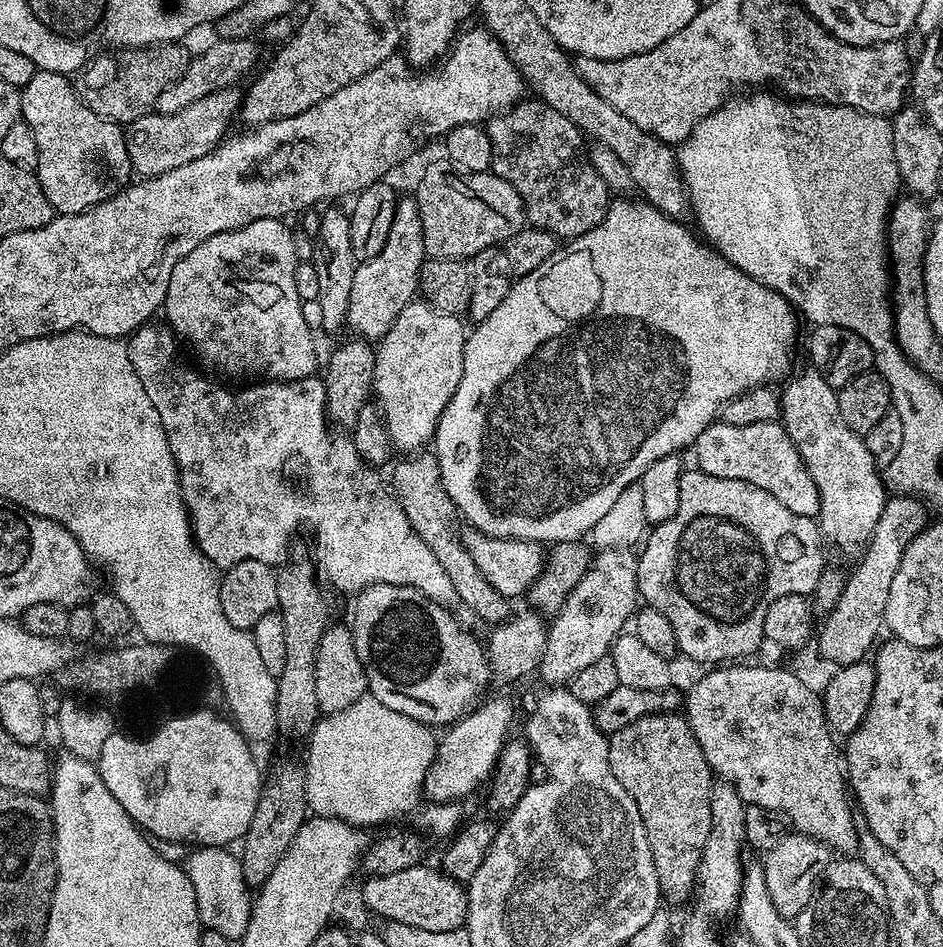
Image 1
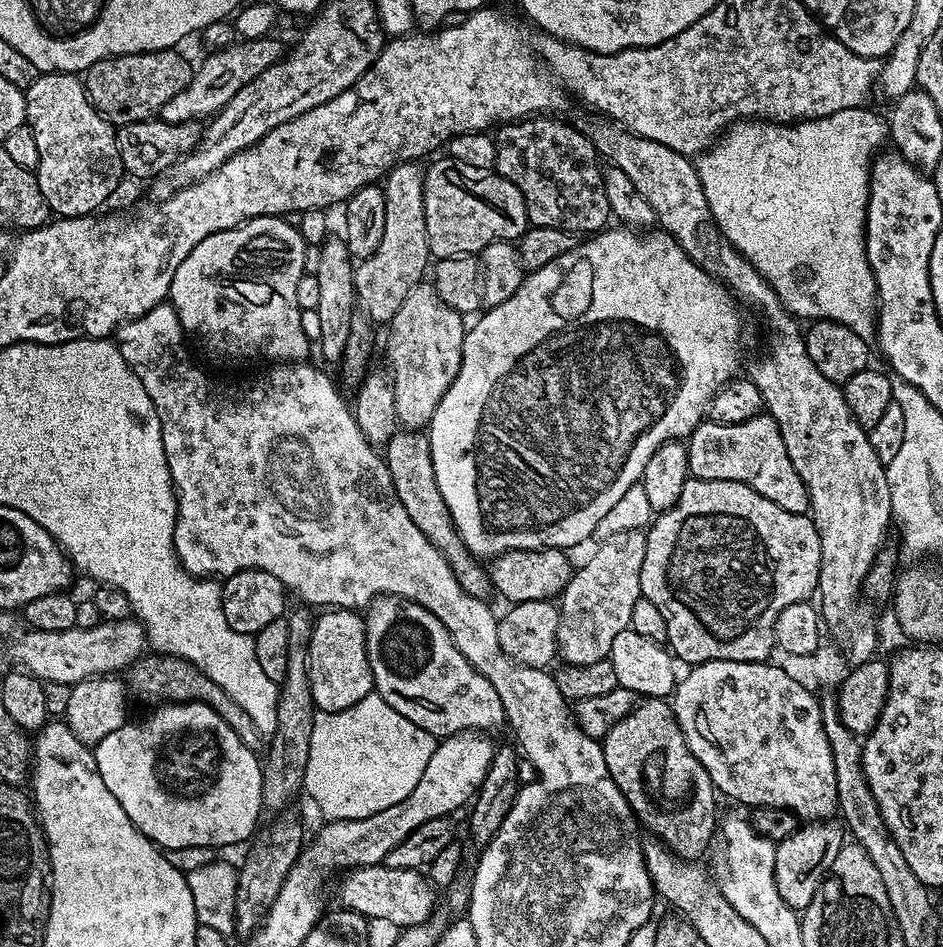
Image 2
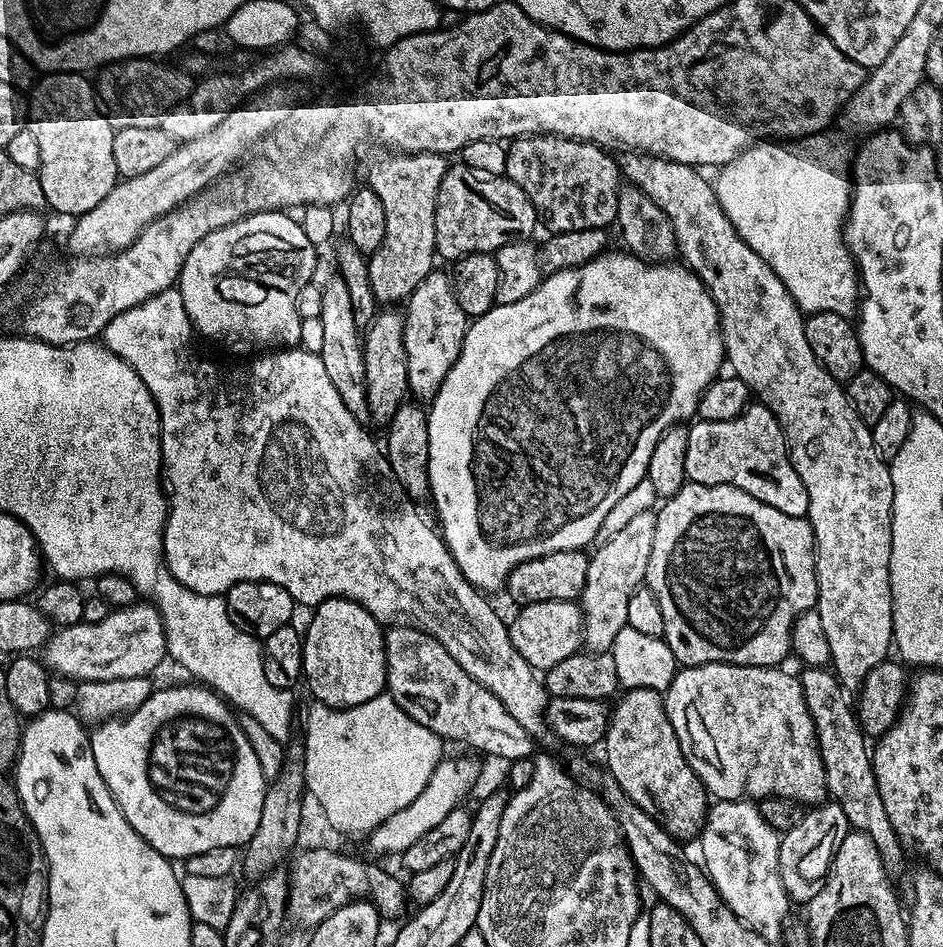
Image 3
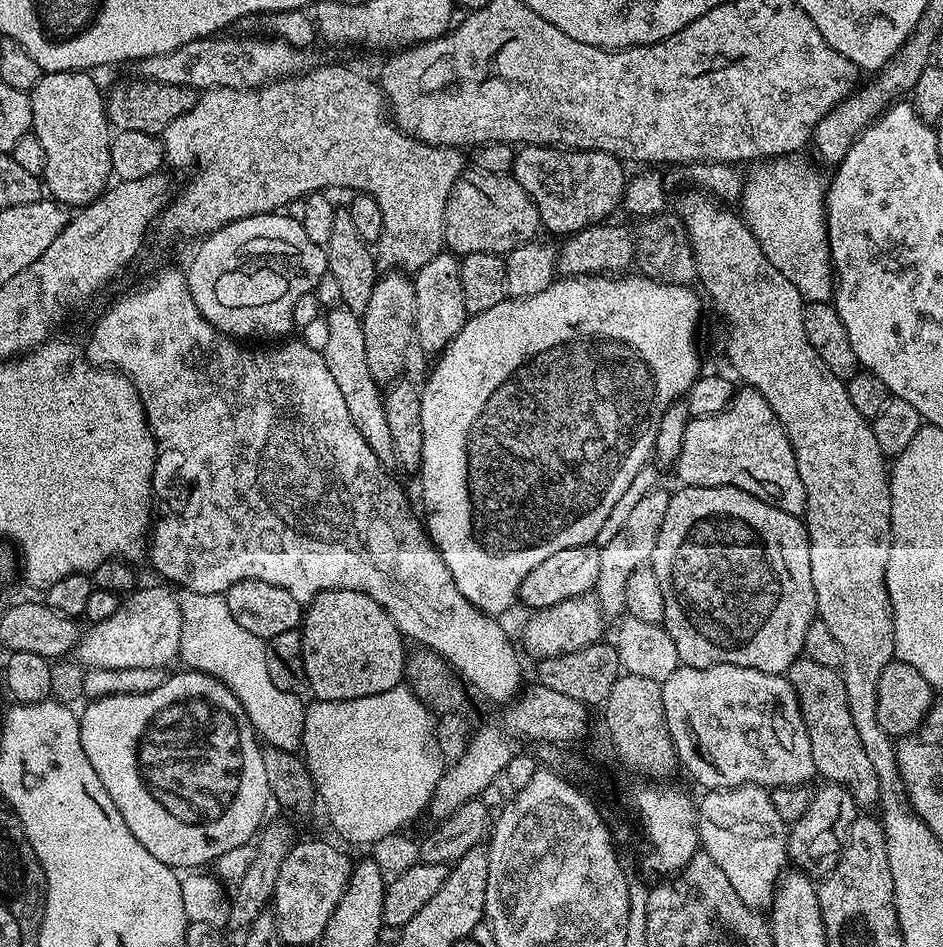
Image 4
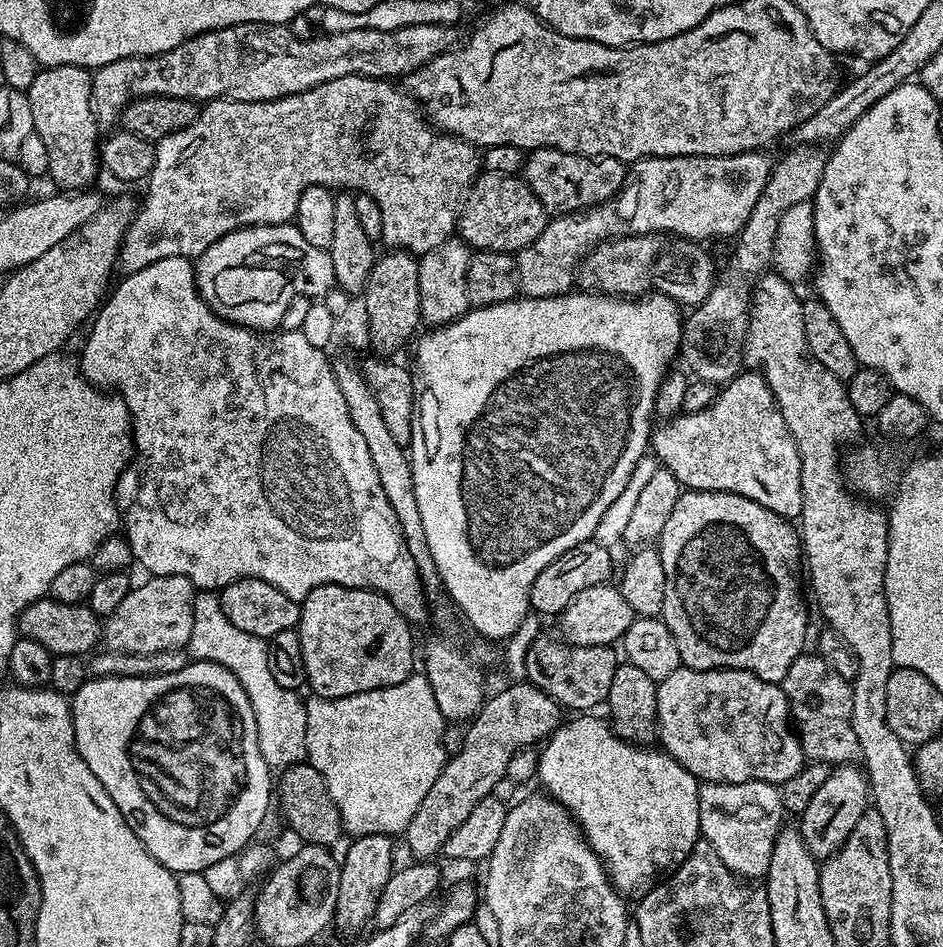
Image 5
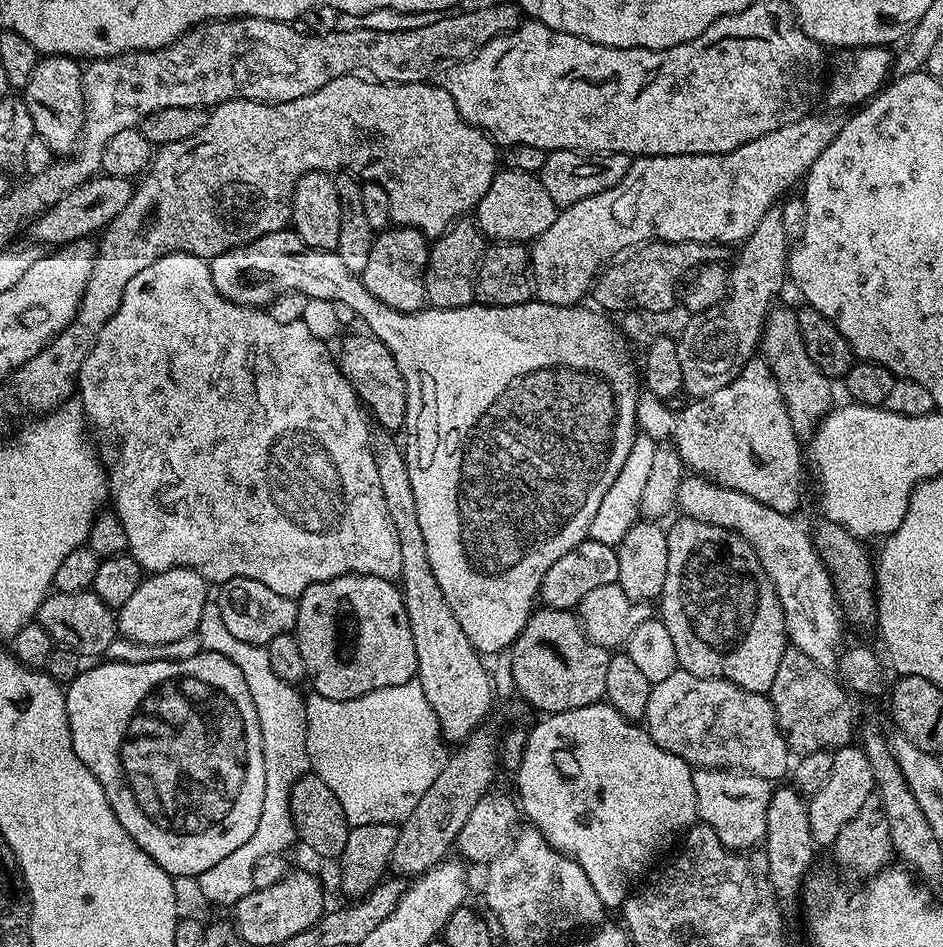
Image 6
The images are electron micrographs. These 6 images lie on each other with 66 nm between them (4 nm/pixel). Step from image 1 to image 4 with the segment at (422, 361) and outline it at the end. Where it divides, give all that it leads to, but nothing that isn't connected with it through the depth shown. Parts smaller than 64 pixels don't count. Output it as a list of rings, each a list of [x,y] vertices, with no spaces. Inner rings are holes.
[[[441,250],[426,266],[414,274],[414,302],[416,303],[415,343],[424,352],[439,354],[447,348],[468,321],[466,302],[462,302],[462,274],[460,260],[453,253]]]

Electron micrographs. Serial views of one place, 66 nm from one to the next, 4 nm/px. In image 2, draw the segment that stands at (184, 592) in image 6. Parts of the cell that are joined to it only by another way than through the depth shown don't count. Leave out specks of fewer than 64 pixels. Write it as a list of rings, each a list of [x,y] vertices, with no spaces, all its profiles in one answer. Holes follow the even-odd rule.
[[[109,620],[93,628],[71,628],[70,630],[27,631],[24,640],[17,639],[12,656],[19,667],[31,676],[45,682],[77,684],[109,674],[123,673],[128,667],[145,655],[149,647],[149,636],[143,624],[131,620]]]

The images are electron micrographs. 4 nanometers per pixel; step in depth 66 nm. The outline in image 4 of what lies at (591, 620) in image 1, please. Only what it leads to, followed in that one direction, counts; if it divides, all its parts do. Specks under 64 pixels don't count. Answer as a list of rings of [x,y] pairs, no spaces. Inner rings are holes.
[[[655,488],[648,492],[645,498],[630,510],[622,527],[610,542],[600,548],[601,565],[598,570],[598,582],[594,594],[600,603],[605,617],[621,617],[625,611],[626,581],[637,568],[645,567],[652,559],[654,546],[657,545],[658,534],[661,532],[662,522],[665,521],[666,507],[669,506],[670,494]]]

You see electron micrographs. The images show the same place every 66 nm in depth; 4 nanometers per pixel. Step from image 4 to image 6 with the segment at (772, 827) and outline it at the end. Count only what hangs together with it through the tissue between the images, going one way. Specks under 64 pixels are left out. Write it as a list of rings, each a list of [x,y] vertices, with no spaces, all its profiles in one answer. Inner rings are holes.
[[[730,768],[695,769],[692,781],[696,791],[696,815],[712,827],[724,845],[733,850],[752,850],[763,841],[774,791],[769,781]]]

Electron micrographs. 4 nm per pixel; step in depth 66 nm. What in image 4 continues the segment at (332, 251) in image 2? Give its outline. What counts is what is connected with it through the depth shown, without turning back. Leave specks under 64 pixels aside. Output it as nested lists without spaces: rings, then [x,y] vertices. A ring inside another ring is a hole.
[[[335,306],[327,309],[326,319],[329,324],[326,348],[323,351],[326,367],[330,370],[338,391],[346,401],[346,410],[350,414],[350,422],[358,426],[358,434],[366,438],[366,446],[374,450],[374,458],[386,466],[395,465],[394,441],[390,435],[390,426],[386,426],[386,406],[384,392],[370,374],[370,365],[366,362],[366,338],[362,334],[362,320],[349,308]]]

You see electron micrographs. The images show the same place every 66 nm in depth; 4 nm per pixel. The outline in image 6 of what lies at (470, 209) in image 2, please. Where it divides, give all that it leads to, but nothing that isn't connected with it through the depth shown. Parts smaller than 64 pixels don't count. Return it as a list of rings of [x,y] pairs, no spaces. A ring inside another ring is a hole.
[[[497,171],[490,182],[490,190],[482,194],[474,209],[474,223],[492,242],[524,244],[535,240],[542,230],[554,222],[558,209],[554,198],[546,194],[539,175],[530,172]]]

